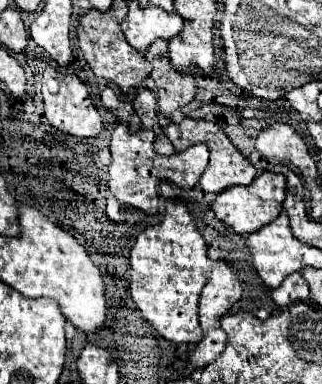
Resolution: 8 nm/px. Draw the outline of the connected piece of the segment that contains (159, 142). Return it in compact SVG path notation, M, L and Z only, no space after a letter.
M155 125L151 131L155 133L155 151L161 153L161 155L173 155L175 149L173 149L171 141L167 139L167 135L163 133L163 129L159 125Z

